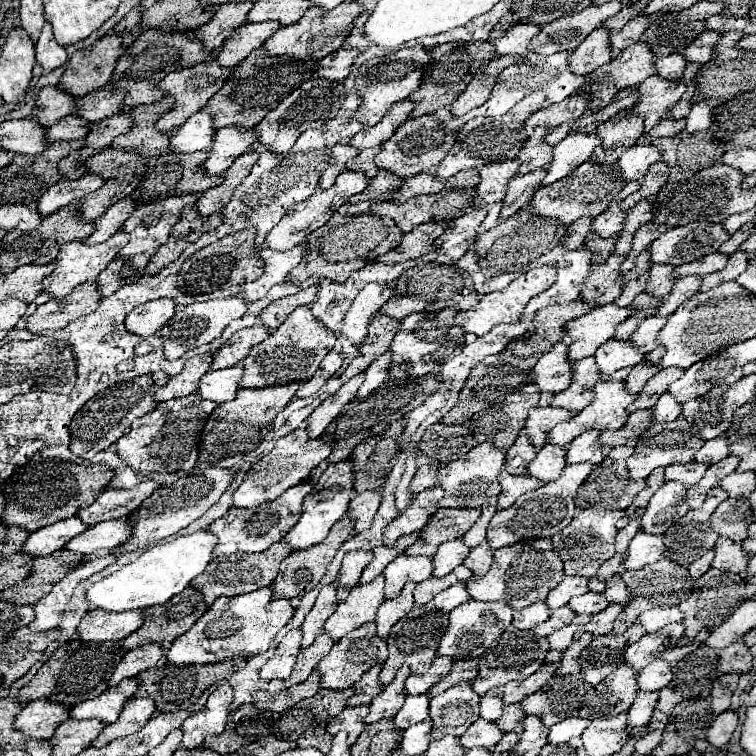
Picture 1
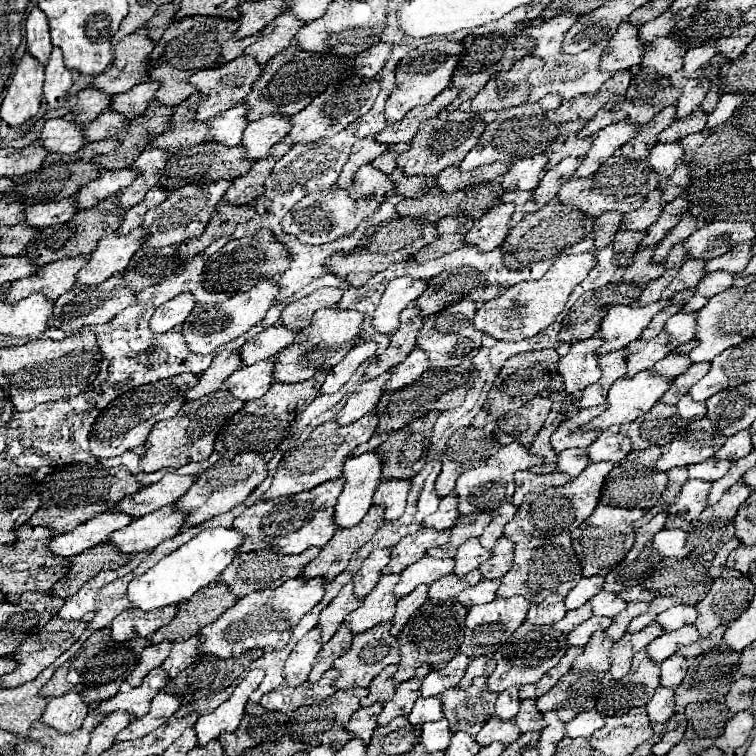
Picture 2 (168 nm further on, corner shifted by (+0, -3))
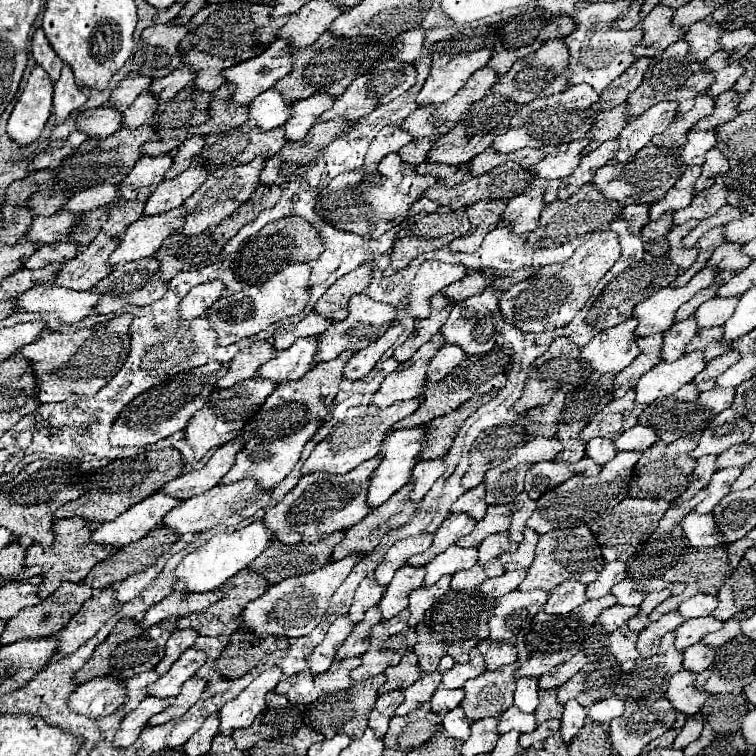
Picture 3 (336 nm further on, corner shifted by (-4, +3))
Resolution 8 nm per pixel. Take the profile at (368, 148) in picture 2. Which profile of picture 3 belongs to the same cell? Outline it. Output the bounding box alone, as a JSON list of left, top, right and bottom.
[363,126,413,174]

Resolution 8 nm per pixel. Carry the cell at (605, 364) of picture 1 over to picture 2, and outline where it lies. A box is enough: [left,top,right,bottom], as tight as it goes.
[623,334,671,378]

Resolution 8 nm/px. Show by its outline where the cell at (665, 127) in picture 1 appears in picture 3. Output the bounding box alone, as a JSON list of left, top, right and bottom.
[693,90,743,130]

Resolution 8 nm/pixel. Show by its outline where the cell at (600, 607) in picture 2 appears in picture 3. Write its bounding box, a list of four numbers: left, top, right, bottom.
[611,578,645,606]

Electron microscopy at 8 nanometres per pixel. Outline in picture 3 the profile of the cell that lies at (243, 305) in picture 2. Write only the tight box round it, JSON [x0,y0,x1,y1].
[203,262,311,346]

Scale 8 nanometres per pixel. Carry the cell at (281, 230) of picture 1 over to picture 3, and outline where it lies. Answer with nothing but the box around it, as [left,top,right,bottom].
[315,154,439,238]

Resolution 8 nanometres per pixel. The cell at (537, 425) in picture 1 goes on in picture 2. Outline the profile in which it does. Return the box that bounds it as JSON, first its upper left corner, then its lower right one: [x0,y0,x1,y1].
[551,404,605,452]

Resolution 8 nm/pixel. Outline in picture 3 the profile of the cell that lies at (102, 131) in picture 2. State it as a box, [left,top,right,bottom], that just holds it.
[123,92,159,128]

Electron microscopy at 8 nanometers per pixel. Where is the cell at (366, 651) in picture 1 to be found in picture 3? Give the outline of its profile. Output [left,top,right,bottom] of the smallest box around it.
[351,610,417,682]

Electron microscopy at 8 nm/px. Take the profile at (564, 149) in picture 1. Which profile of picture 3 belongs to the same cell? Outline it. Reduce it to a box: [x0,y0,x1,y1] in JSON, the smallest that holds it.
[615,102,679,162]

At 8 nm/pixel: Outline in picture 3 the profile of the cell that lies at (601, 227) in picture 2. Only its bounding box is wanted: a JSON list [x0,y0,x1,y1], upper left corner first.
[623,204,649,232]

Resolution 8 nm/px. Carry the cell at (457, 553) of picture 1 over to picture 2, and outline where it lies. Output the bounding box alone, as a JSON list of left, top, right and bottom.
[453,538,491,576]

